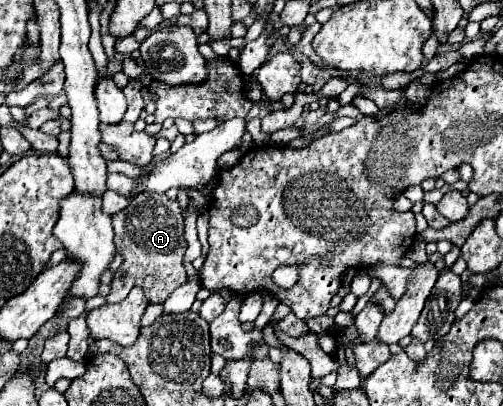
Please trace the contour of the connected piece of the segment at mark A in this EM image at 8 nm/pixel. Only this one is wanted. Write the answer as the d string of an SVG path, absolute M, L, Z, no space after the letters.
M141 192L131 198L129 206L113 216L115 250L123 256L123 264L113 274L111 294L107 302L121 302L133 286L141 286L151 304L165 302L167 296L187 282L183 256L187 242L183 238L183 210L179 202L171 202L165 194Z

